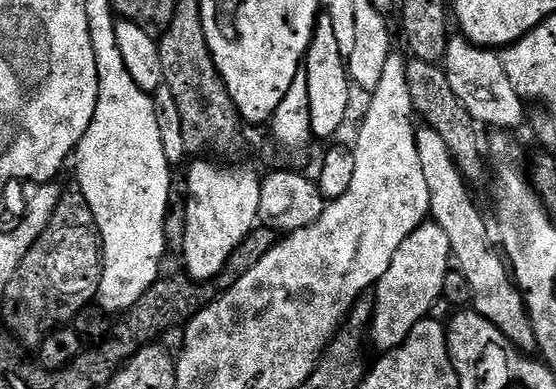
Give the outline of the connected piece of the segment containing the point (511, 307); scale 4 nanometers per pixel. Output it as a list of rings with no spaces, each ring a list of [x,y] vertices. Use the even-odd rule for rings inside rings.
[[[422,125],[416,131],[416,149],[420,153],[420,169],[424,169],[424,182],[428,184],[430,215],[433,222],[448,233],[453,262],[468,277],[472,285],[472,307],[483,315],[500,333],[504,333],[507,344],[513,345],[523,353],[530,353],[538,346],[534,330],[530,324],[530,315],[522,302],[522,293],[518,290],[503,256],[490,248],[490,235],[486,232],[486,219],[478,212],[474,204],[471,188],[466,178],[458,172],[444,137],[436,129]]]

